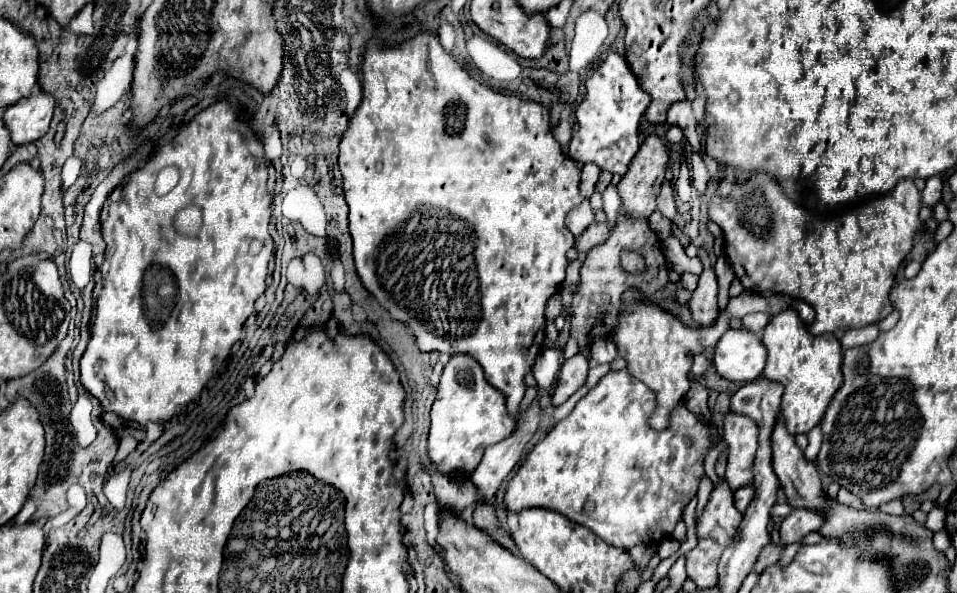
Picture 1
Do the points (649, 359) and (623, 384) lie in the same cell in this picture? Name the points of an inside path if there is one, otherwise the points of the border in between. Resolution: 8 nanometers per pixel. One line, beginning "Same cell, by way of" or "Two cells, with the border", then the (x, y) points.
Two cells, with the border (626, 369), (629, 375), (642, 381), (655, 394), (656, 407), (651, 418), (648, 420), (649, 425), (655, 429)

